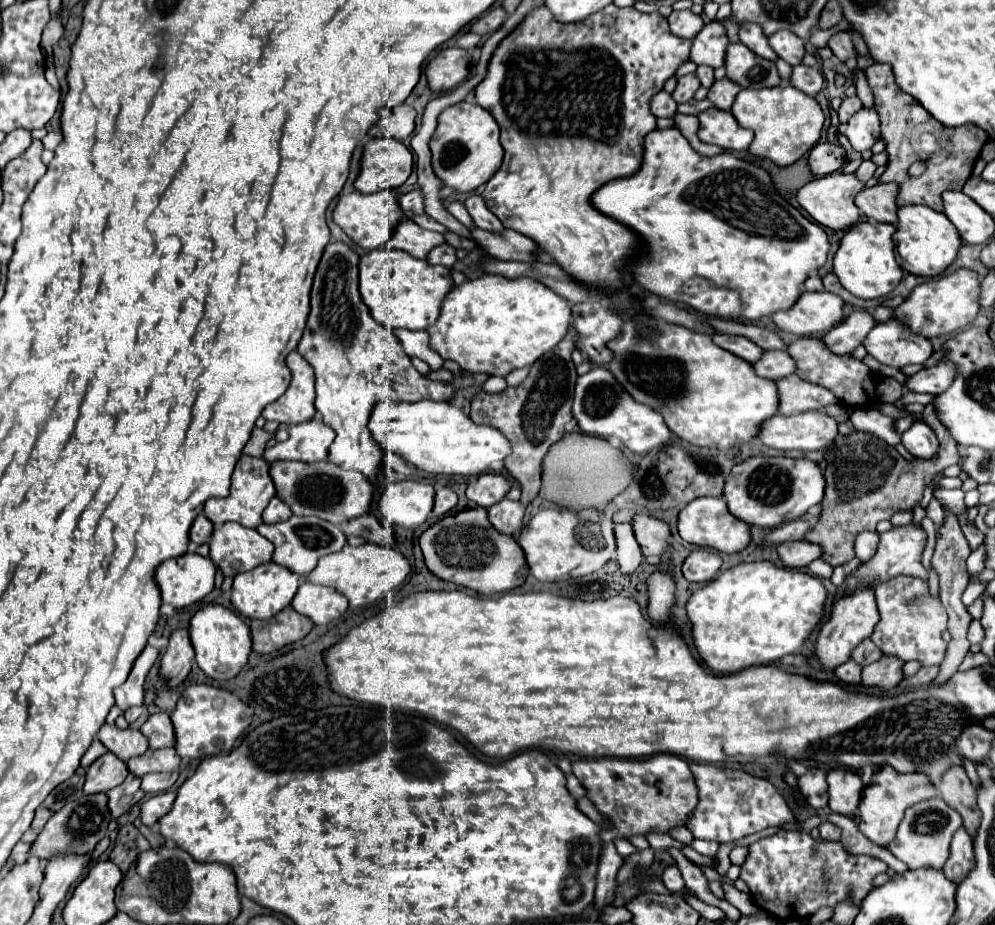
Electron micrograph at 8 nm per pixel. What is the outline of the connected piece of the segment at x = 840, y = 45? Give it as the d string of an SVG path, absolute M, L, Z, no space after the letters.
M839 32L833 34L827 42L827 46L831 48L831 52L839 58L839 60L847 60L847 58L855 58L855 48L851 42L851 32Z

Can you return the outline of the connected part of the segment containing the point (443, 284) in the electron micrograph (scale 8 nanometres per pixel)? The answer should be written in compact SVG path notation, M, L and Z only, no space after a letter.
M381 246L359 260L359 294L369 314L389 330L427 330L439 318L439 308L447 292L453 288L449 268L431 266L401 250Z

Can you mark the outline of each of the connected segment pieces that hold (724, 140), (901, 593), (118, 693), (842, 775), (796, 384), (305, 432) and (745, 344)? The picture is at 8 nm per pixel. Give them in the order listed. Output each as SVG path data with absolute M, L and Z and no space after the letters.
M709 108L699 114L699 140L705 144L717 144L723 150L747 150L753 132L741 128L731 112Z
M907 576L893 578L875 588L875 600L879 606L880 620L871 640L883 650L883 654L897 656L905 662L917 660L923 666L943 662L947 642L941 640L941 632L947 628L947 612L939 600L929 596L927 582Z
M145 646L145 650L135 660L129 678L115 688L115 702L121 710L127 710L129 706L141 706L143 704L143 682L155 660L159 658L159 650L153 646Z
M833 768L827 774L827 782L829 782L829 808L845 816L857 814L859 798L863 792L861 776L853 770Z
M789 374L787 378L777 378L779 392L779 414L799 414L803 410L823 410L829 404L837 404L835 394L831 390L823 390L823 386L815 386L811 382L803 382L799 376Z
M315 416L311 422L289 426L289 440L277 442L273 448L267 448L263 458L271 464L275 460L299 460L299 462L319 462L327 460L329 446L335 438L335 432Z
M713 334L711 338L713 338L713 342L715 342L717 346L721 346L723 350L729 350L729 352L733 352L735 356L739 356L739 358L751 362L751 364L753 364L755 360L759 360L759 356L763 354L763 350L761 350L757 344L753 344L751 340L747 340L747 338L743 338L743 336Z

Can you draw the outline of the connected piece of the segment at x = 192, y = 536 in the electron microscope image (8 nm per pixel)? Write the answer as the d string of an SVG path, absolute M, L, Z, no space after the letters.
M199 514L195 520L193 520L193 526L189 530L189 540L195 542L195 544L205 544L209 540L213 532L213 524L207 520L205 514Z

